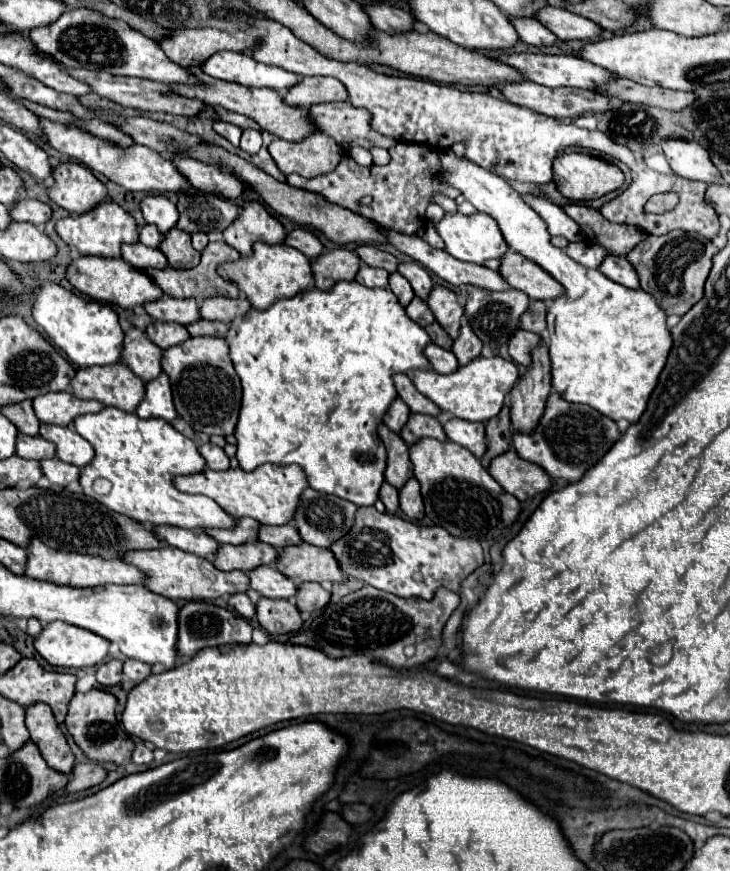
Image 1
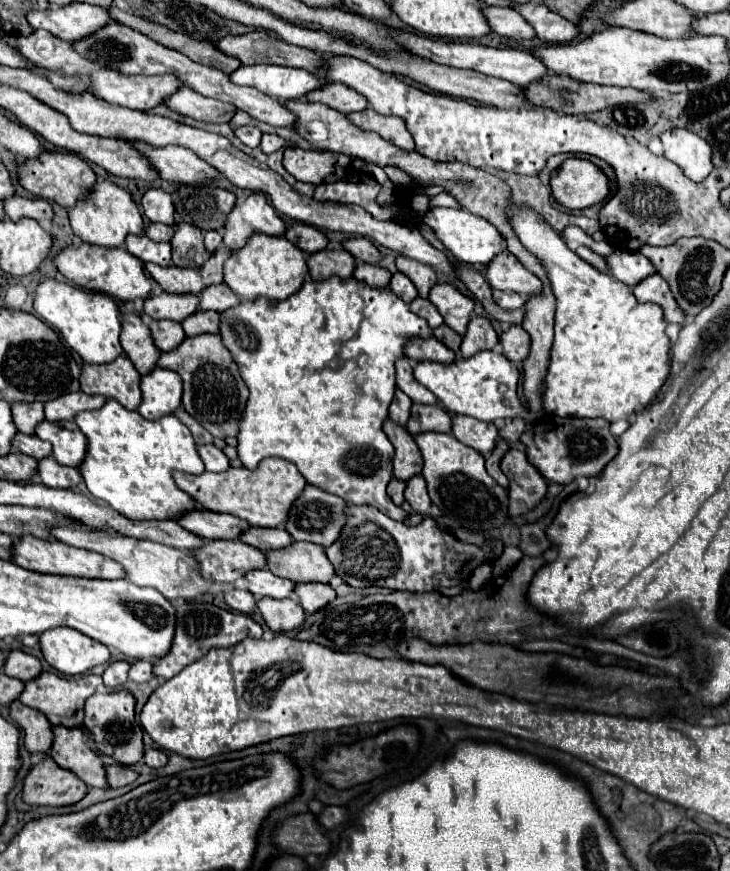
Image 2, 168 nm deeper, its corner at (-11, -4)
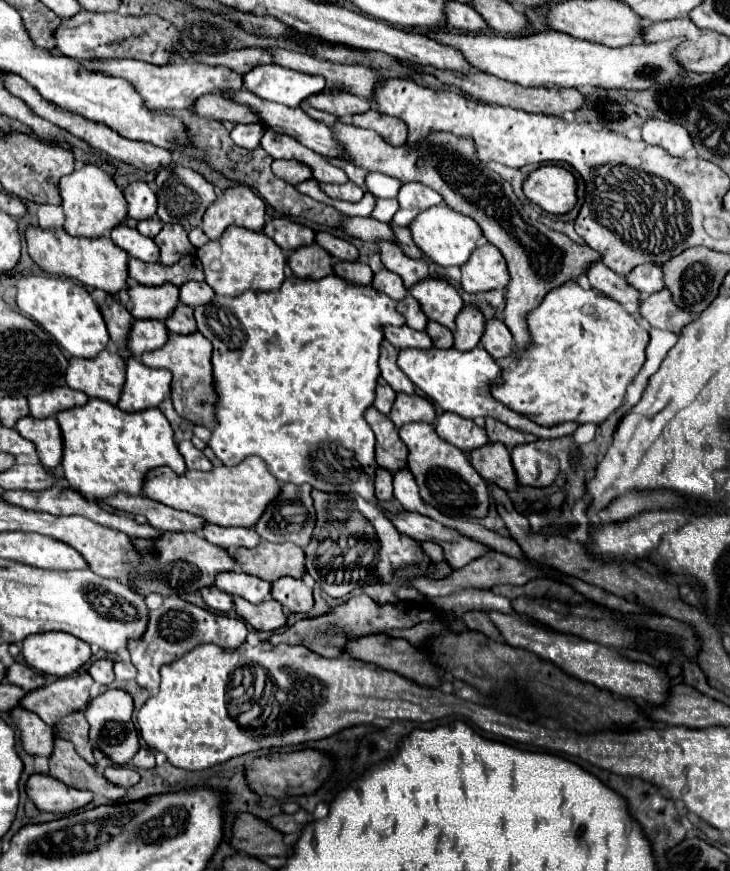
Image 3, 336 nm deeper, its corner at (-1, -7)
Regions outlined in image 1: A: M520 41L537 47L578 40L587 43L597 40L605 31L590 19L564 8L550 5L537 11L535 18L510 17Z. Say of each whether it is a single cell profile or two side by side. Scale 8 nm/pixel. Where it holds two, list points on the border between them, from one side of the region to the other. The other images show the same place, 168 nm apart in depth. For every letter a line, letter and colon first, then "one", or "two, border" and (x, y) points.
A: two, border (535, 18), (548, 28), (560, 40)

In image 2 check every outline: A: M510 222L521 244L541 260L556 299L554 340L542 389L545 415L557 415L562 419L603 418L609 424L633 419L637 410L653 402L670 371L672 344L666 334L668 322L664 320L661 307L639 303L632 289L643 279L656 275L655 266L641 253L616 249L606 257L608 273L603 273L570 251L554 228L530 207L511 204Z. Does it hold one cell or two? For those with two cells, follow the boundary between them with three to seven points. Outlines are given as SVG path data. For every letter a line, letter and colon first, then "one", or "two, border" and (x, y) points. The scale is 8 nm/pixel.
A: two, border (607, 273), (620, 280), (632, 287)

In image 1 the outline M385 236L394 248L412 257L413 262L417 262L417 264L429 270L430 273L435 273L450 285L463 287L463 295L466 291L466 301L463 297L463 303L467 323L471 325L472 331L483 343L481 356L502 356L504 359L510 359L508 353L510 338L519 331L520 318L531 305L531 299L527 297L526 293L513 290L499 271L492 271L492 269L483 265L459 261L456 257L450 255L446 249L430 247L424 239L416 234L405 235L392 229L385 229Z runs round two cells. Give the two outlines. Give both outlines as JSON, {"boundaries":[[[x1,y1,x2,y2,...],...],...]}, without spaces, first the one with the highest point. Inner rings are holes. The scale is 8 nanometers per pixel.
{"boundaries":[[[385,229,385,236,389,243,394,246,398,251,409,255,420,266,423,266,430,273,435,273,440,279,447,281,454,287,465,287,466,285,480,287,488,291,509,291,513,289,502,274,499,271,489,269,483,265,476,265,467,263,465,261,459,261,453,255,450,255,446,249,437,249,436,247,430,247,424,239,418,237,418,235,405,235,404,233,397,233,392,229]],[[466,285,463,287,463,295,466,291,466,301,463,297,467,323,471,325,472,331,482,341,483,348,481,356,502,356,509,360,508,345,510,338,520,329,520,318,528,311,531,299,526,293,509,289,509,291,488,291,480,287]]]}

